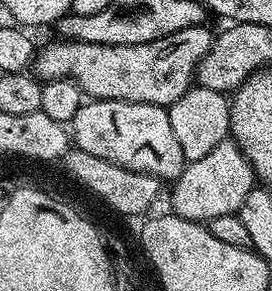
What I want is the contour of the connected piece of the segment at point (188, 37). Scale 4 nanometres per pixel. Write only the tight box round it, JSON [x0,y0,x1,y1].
[35,25,214,107]

